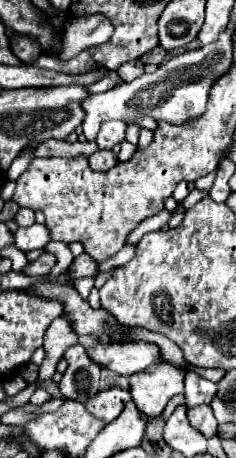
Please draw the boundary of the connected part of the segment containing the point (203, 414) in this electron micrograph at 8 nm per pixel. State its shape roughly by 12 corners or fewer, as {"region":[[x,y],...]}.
{"region":[[208,404],[188,410],[190,424],[206,438],[216,436],[218,422]]}

